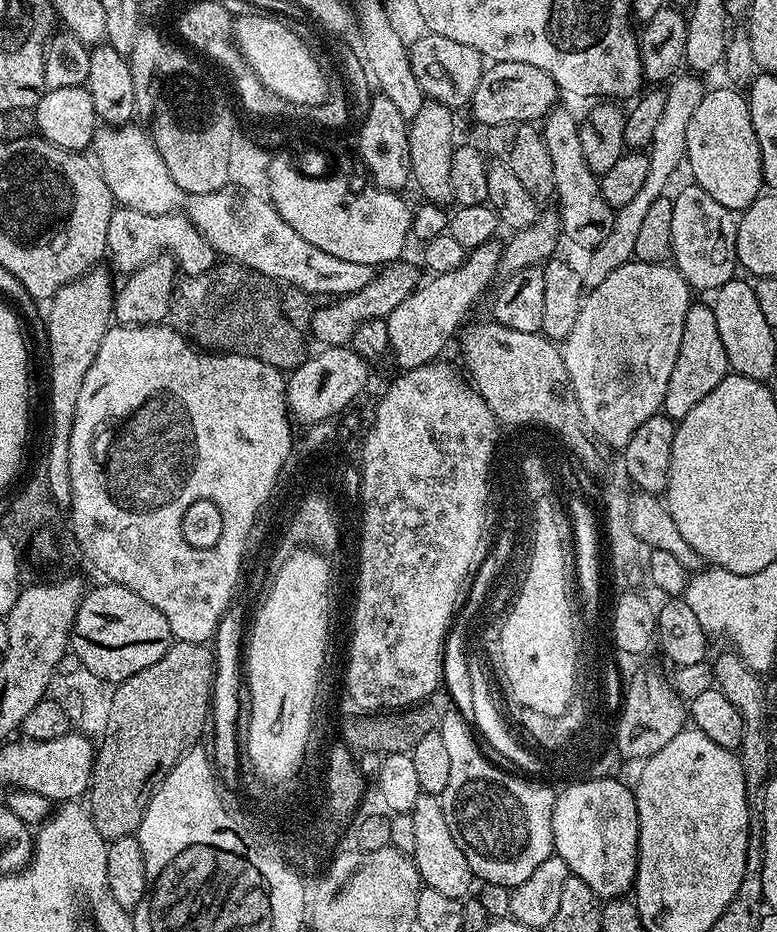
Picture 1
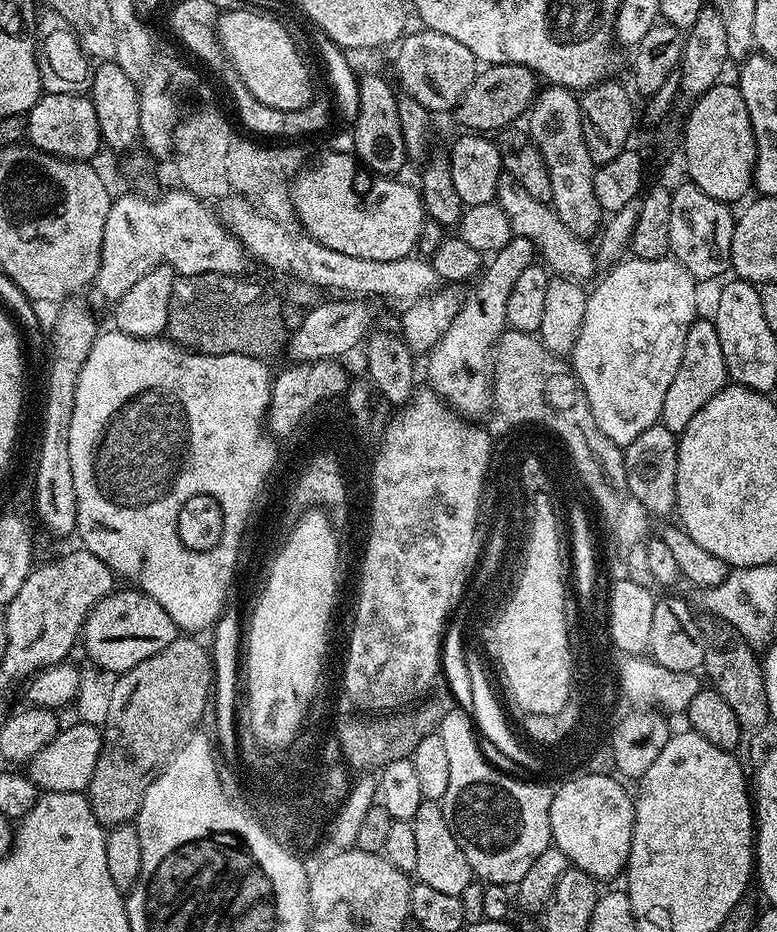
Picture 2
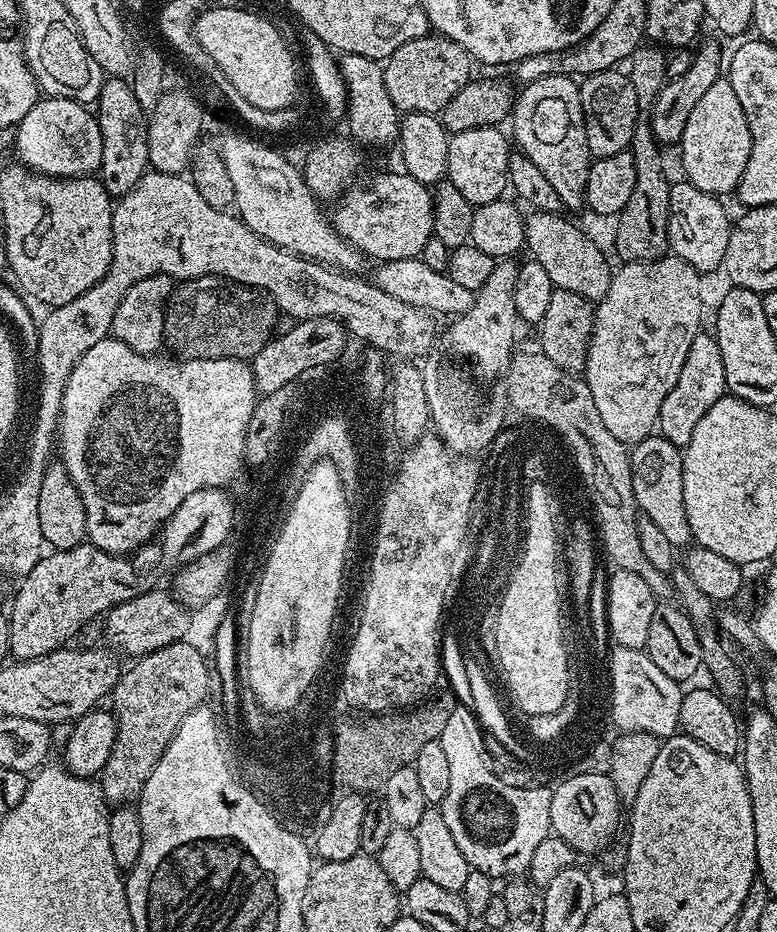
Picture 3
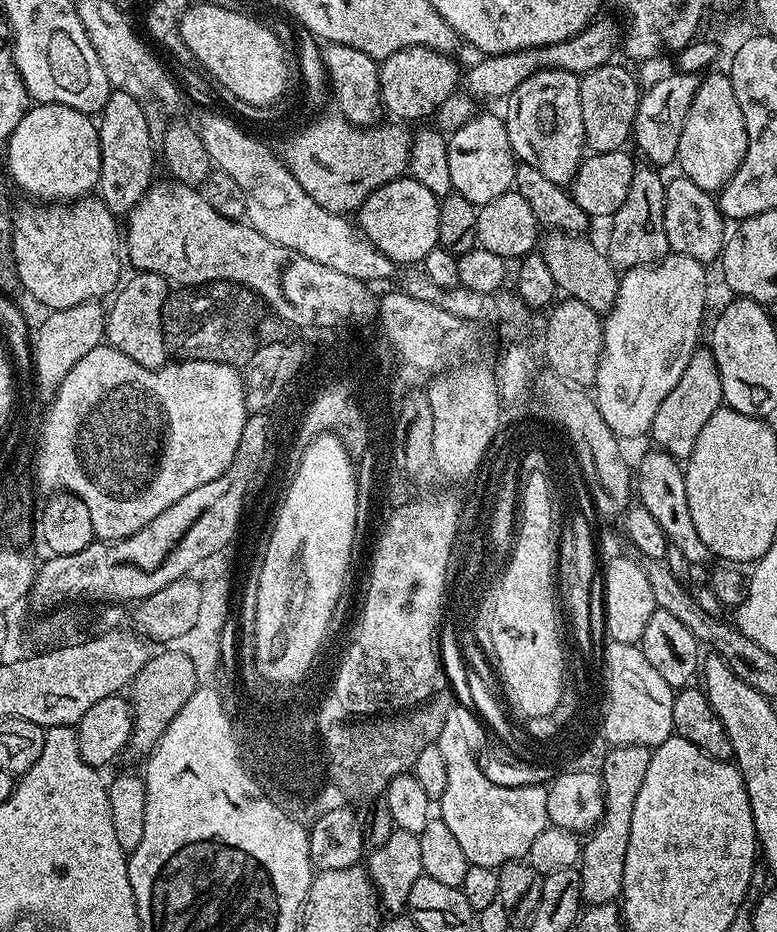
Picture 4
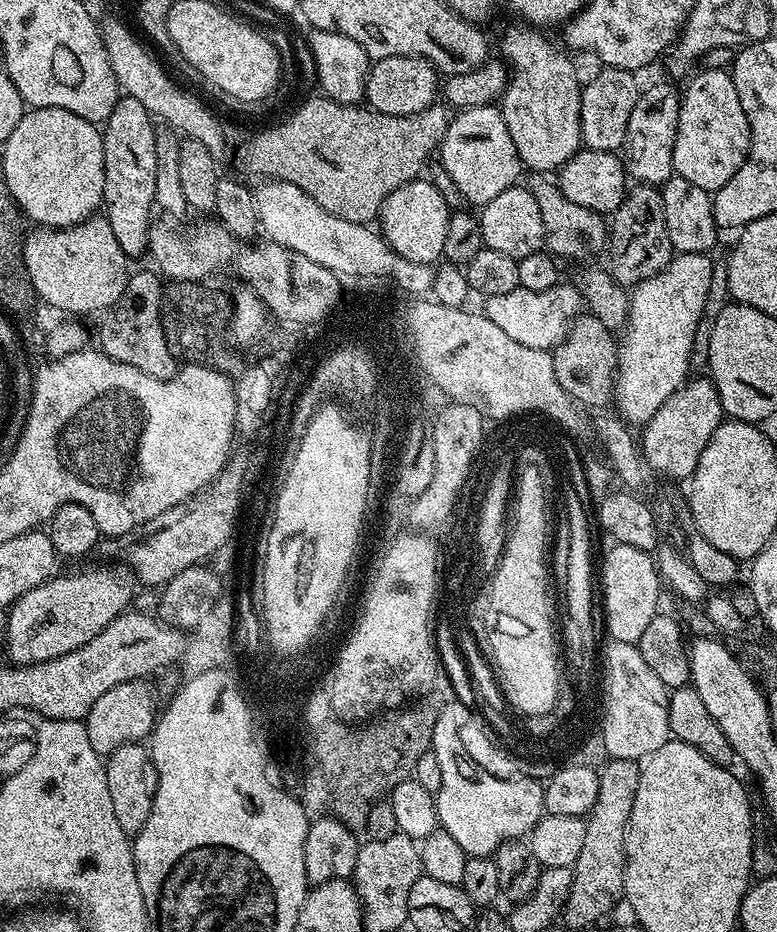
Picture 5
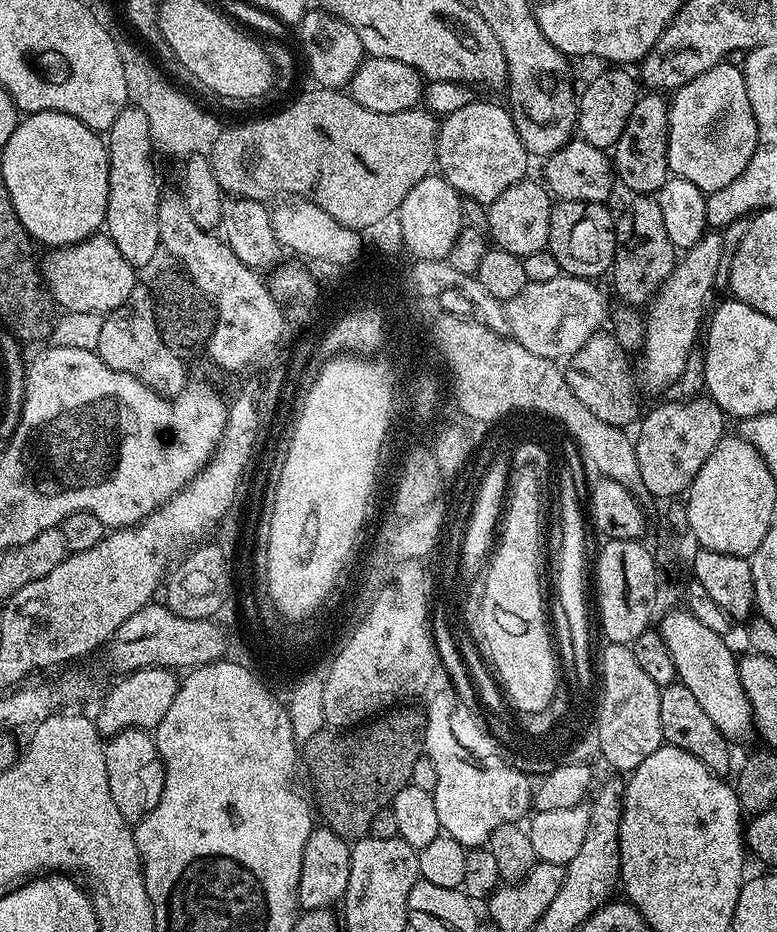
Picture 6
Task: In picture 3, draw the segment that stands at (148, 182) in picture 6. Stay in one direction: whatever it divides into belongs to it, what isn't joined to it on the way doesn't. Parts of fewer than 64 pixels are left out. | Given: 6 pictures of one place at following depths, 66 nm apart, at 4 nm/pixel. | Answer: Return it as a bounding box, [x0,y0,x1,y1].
[94,78,149,198]

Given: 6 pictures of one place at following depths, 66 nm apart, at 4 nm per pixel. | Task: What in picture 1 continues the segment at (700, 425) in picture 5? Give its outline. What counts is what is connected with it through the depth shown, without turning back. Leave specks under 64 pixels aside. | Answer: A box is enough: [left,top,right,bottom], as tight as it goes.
[662,303,730,421]

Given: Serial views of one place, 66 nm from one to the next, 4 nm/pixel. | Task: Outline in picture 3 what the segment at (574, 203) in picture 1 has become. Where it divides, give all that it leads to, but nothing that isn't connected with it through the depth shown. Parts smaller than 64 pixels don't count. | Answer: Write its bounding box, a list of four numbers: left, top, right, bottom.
[510,76,593,209]

